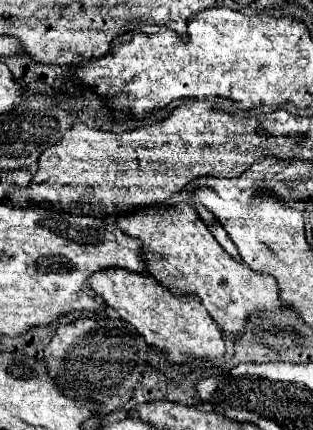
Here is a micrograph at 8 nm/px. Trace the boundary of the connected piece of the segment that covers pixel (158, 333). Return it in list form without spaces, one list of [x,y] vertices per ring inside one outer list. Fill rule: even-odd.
[[[112,267],[108,271],[98,271],[88,277],[90,287],[110,305],[116,313],[128,321],[146,343],[170,353],[170,361],[184,363],[186,357],[196,359],[220,359],[224,355],[224,341],[214,319],[208,317],[206,307],[194,297],[174,297],[170,289],[162,287],[158,279],[148,273],[130,273],[126,269]]]

